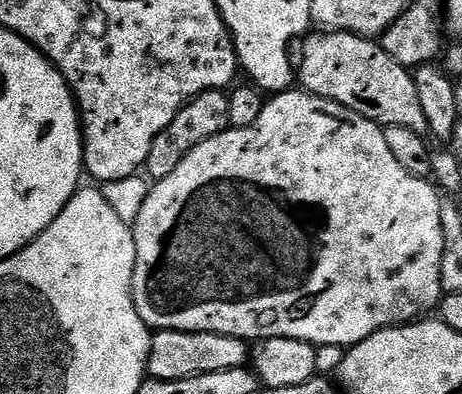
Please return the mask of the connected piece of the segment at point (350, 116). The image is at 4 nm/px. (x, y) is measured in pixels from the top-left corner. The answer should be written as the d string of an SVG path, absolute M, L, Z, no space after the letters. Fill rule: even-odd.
M288 89L272 94L264 102L261 117L257 117L257 121L253 125L231 127L222 131L217 137L209 137L209 141L201 141L201 145L197 145L197 149L193 149L193 153L189 153L189 157L185 157L185 161L181 161L181 165L177 165L177 169L173 169L173 173L169 173L169 177L158 180L150 188L144 204L141 205L140 212L137 213L137 217L133 222L135 244L137 245L137 261L135 262L131 294L135 296L137 313L147 322L147 326L155 331L204 331L205 333L228 335L229 337L237 337L248 341L254 341L254 339L259 339L258 341L303 339L316 348L337 345L346 349L354 347L356 343L365 341L373 333L382 331L385 327L397 327L416 322L420 317L426 316L423 315L426 311L434 312L445 294L443 282L441 281L441 263L443 261L443 222L441 221L441 213L443 212L443 203L441 198L439 199L440 192L437 190L436 184L427 182L431 181L428 181L424 176L410 175L408 173L405 165L401 165L401 161L397 161L397 157L393 157L393 152L389 150L389 144L386 143L383 136L383 127L371 119L366 119L361 113L357 113L340 103L334 103L328 99L312 95L310 91L302 89Z

